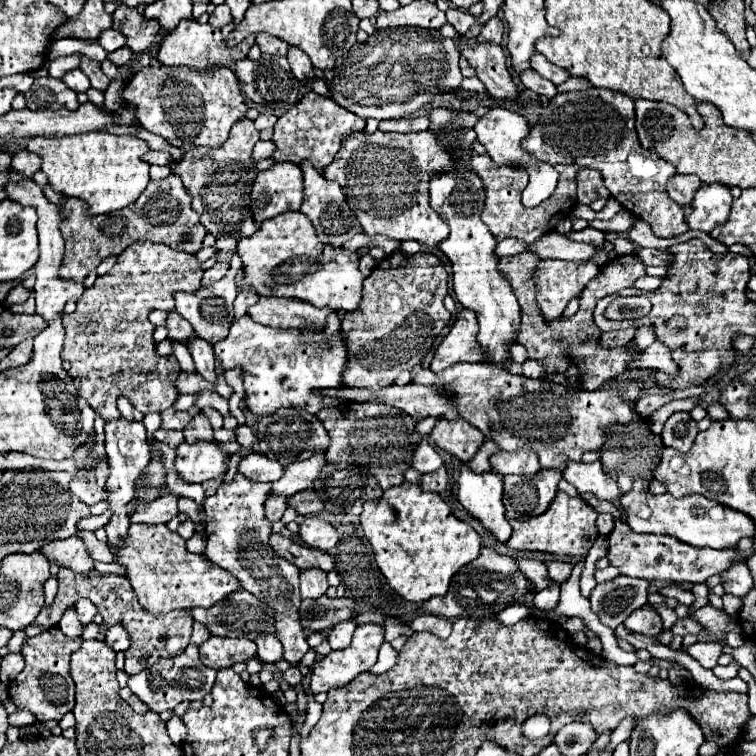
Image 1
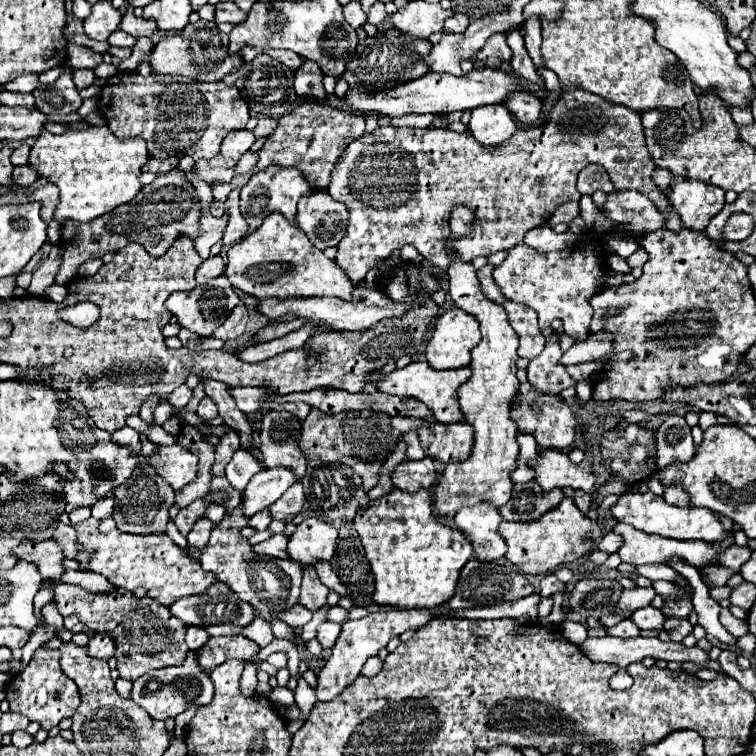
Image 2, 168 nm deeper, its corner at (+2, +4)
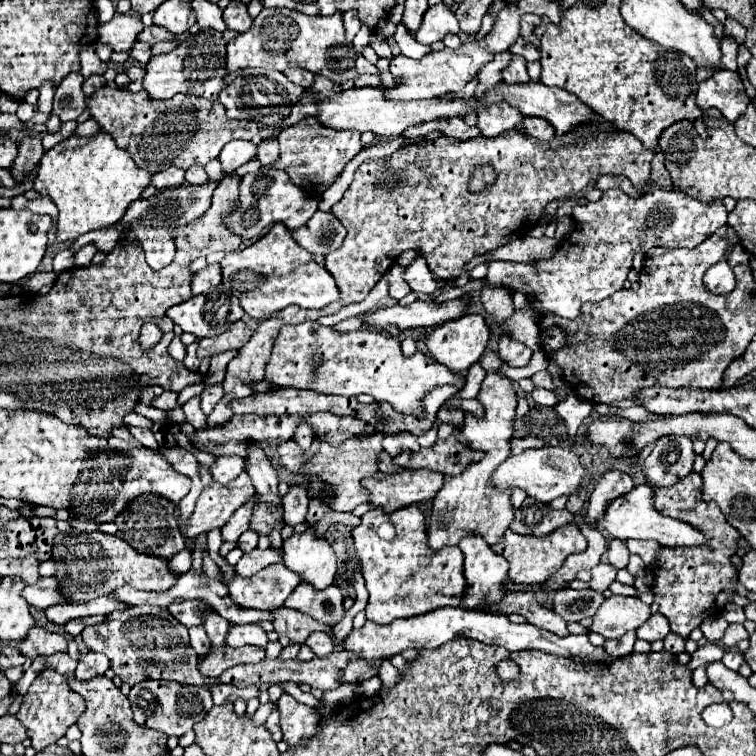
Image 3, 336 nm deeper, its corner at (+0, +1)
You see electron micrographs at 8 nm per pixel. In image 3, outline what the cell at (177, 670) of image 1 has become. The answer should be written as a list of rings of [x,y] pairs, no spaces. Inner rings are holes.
[[[142,681],[130,689],[128,695],[134,711],[134,721],[144,727],[162,731],[166,735],[184,735],[192,729],[196,721],[202,721],[210,707],[214,705],[210,699],[210,691],[202,685],[182,685],[176,681]]]

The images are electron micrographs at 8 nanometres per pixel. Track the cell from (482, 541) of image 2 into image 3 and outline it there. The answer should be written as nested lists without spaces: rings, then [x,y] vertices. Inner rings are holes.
[[[476,533],[466,535],[458,547],[464,553],[464,577],[468,581],[468,591],[466,591],[466,599],[462,601],[462,607],[466,609],[482,609],[482,603],[498,603],[498,599],[502,597],[504,591],[504,577],[508,573],[508,563],[502,555],[494,553],[494,549]]]

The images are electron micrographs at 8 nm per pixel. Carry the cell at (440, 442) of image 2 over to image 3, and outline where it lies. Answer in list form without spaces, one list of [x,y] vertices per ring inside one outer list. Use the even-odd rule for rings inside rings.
[[[452,433],[444,441],[438,441],[434,447],[420,449],[420,451],[404,451],[404,453],[394,457],[396,465],[400,465],[400,467],[406,467],[406,469],[430,469],[430,471],[438,471],[438,473],[444,473],[444,475],[458,475],[458,473],[462,473],[466,469],[466,463],[470,463],[470,459],[474,459],[474,451],[464,447],[456,439],[456,433]]]

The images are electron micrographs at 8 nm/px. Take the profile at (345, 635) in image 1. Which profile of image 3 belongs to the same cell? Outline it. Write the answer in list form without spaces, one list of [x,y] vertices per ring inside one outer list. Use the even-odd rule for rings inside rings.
[[[314,631],[304,643],[306,643],[318,657],[330,655],[330,653],[336,649],[332,635],[330,635],[330,633],[324,633],[324,631]]]

